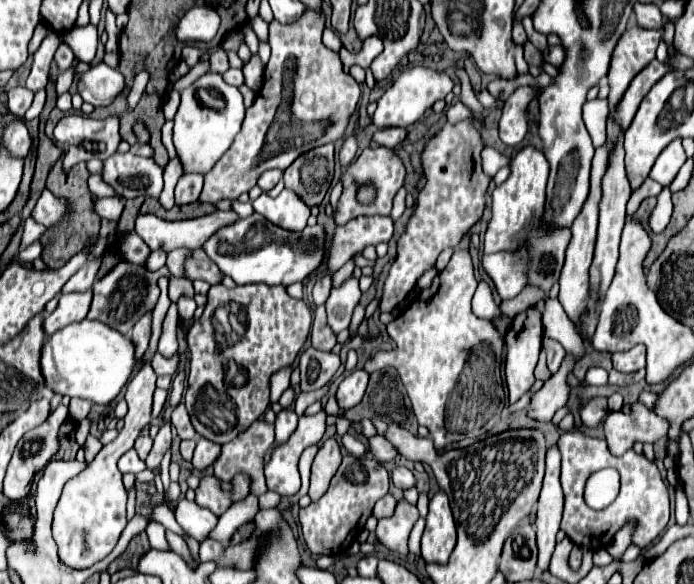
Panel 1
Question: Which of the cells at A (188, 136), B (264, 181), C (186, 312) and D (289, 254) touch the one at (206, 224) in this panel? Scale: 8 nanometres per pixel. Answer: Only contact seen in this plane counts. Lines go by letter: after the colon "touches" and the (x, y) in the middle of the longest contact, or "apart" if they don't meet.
A: apart
B: apart
C: apart
D: touches (217, 230)

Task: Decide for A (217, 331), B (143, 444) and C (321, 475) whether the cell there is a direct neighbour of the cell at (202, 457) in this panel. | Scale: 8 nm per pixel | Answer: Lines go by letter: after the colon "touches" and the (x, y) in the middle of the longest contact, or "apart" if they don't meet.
A: touches (210, 441)
B: apart
C: apart

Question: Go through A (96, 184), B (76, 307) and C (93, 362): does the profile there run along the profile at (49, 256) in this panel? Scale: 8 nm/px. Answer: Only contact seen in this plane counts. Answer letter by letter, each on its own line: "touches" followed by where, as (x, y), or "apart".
A: touches (87, 183)
B: apart
C: apart

